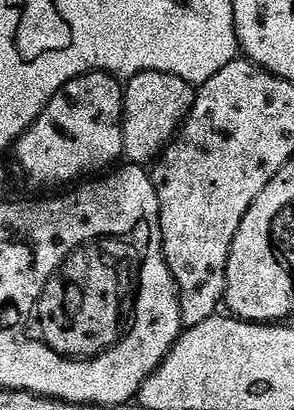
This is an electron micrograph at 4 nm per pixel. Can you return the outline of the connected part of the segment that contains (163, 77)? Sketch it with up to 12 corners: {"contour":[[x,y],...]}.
{"contour":[[139,72],[123,94],[123,156],[150,165],[195,104],[173,74]]}

